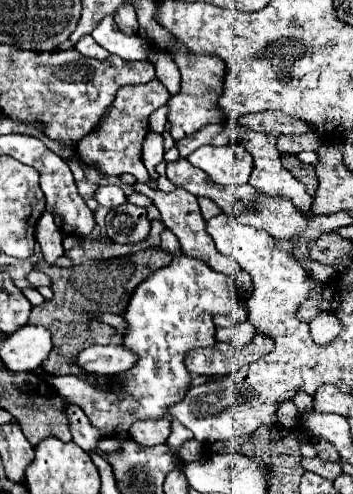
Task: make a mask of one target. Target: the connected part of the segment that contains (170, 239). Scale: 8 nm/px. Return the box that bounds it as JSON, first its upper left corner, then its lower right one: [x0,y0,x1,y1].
[161,227,181,254]

